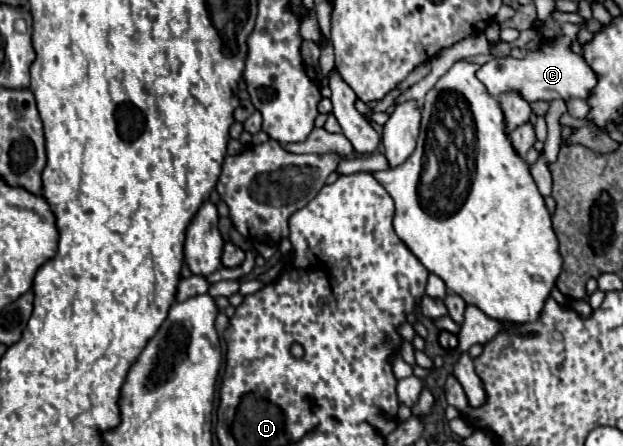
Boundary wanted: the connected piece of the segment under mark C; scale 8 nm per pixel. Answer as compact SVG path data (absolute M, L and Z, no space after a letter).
M564 23L560 29L556 41L548 45L540 45L532 49L524 59L514 57L498 57L490 63L482 65L476 77L486 85L490 95L500 95L504 91L518 91L526 101L554 101L554 99L588 99L592 95L592 89L596 87L596 73L584 61L582 55L572 51L572 41L576 39L576 33L580 31L578 25Z

